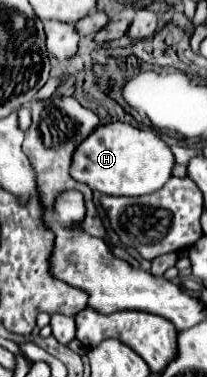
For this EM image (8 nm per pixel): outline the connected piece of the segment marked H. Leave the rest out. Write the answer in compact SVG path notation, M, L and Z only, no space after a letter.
M129 123L101 125L79 147L73 159L71 173L77 181L105 195L139 197L159 191L173 175L175 157L169 145L151 129L137 129Z

